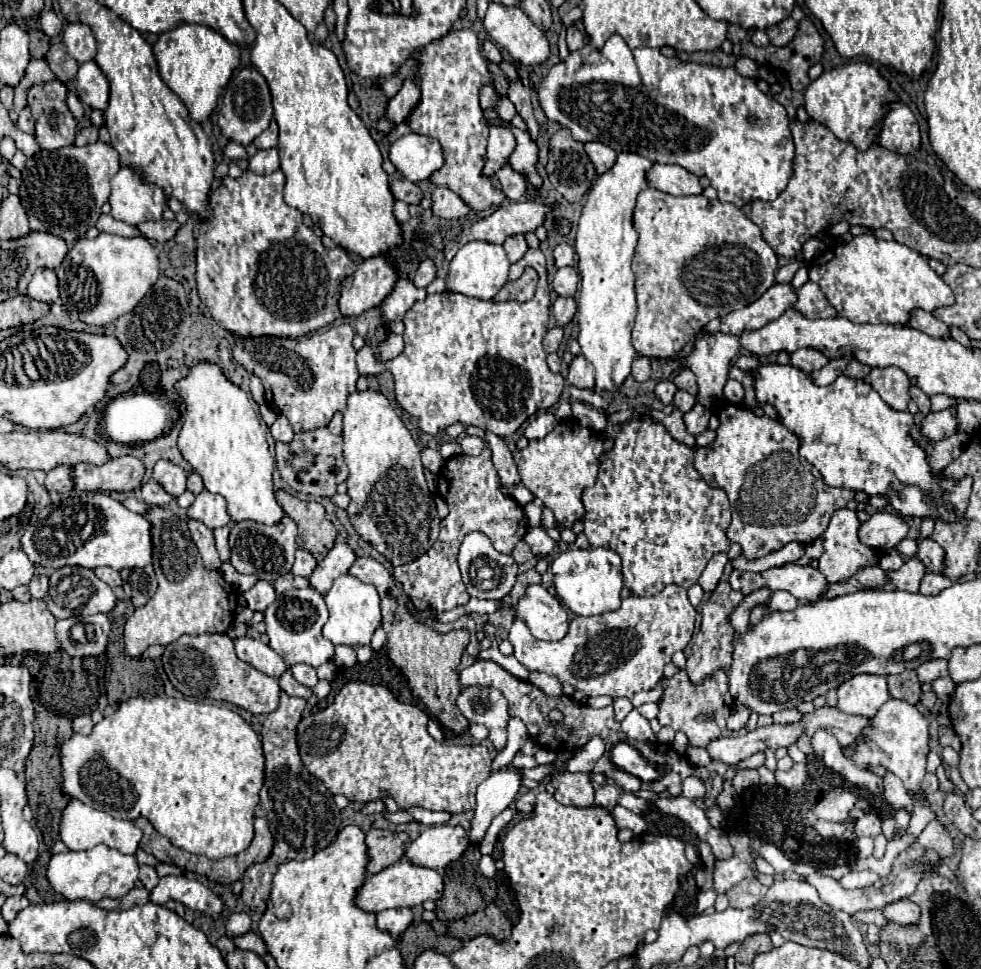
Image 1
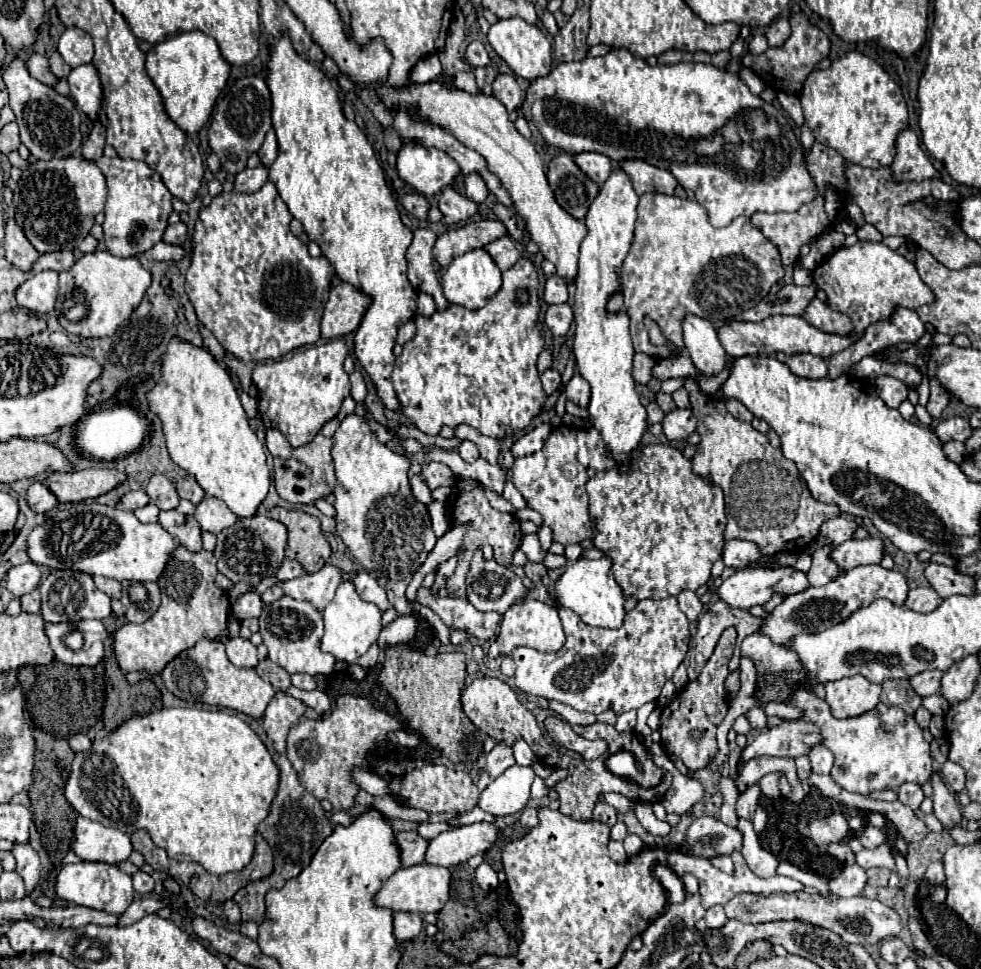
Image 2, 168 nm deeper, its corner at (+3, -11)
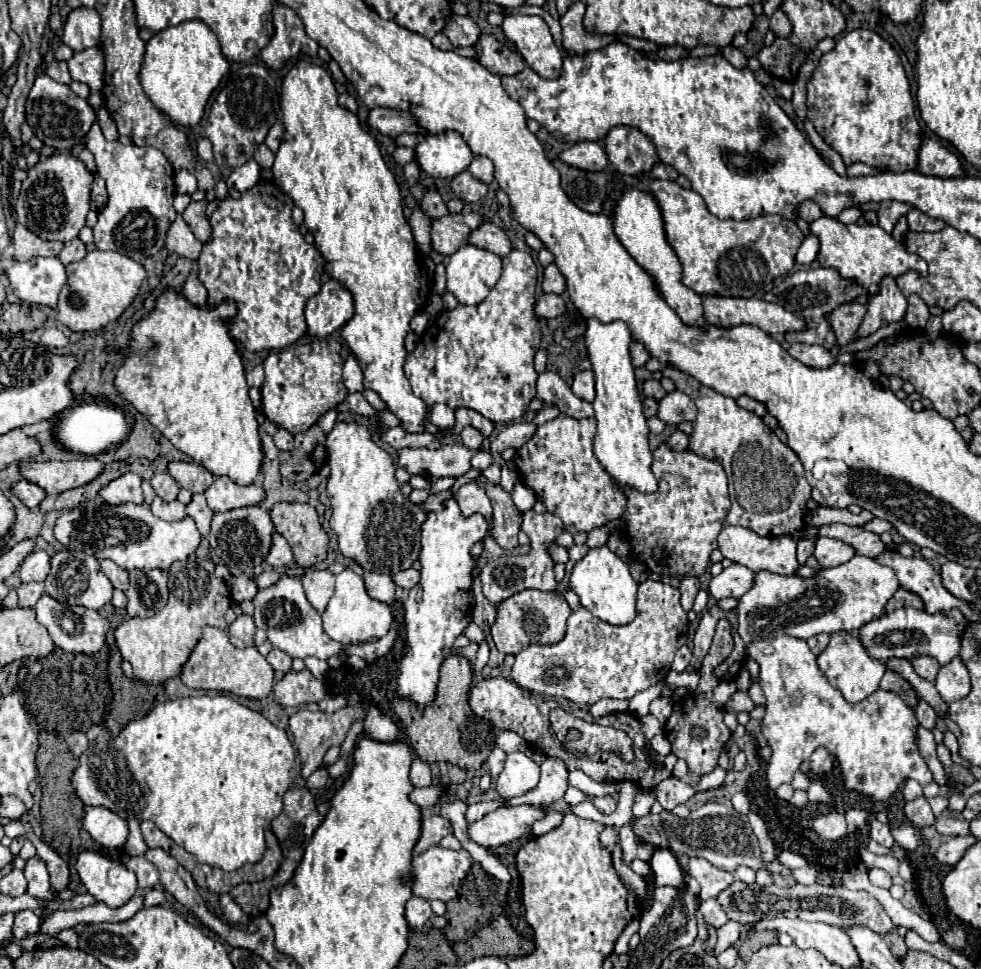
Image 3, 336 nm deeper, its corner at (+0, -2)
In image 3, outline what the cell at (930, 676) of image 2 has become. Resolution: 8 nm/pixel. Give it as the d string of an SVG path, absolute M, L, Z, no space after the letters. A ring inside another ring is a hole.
M916 655L916 657L912 657L912 665L914 665L916 673L920 677L928 679L928 681L934 681L936 679L936 673L940 669L938 661L934 657L930 657L930 655Z

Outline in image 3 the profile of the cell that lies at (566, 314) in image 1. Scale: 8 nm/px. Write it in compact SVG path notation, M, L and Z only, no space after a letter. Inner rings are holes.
M542 293L540 299L534 305L534 315L536 319L550 319L550 317L560 317L566 311L566 305L560 295L548 295Z

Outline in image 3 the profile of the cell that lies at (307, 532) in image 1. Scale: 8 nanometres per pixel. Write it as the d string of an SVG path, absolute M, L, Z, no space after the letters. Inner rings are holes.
M276 503L270 517L274 529L290 543L298 567L312 567L326 559L328 535L314 507L306 503Z

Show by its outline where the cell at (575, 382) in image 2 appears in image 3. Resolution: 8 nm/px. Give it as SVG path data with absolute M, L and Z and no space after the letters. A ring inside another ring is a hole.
M580 371L576 373L572 381L572 393L584 401L594 401L594 373L592 371Z

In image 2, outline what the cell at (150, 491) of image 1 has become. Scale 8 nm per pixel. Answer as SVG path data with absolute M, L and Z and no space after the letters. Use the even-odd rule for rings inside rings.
M137 490L137 492L129 492L129 494L125 494L123 500L121 500L121 506L127 508L127 510L137 510L137 508L147 506L149 502L151 502L149 496L147 496L143 490Z

